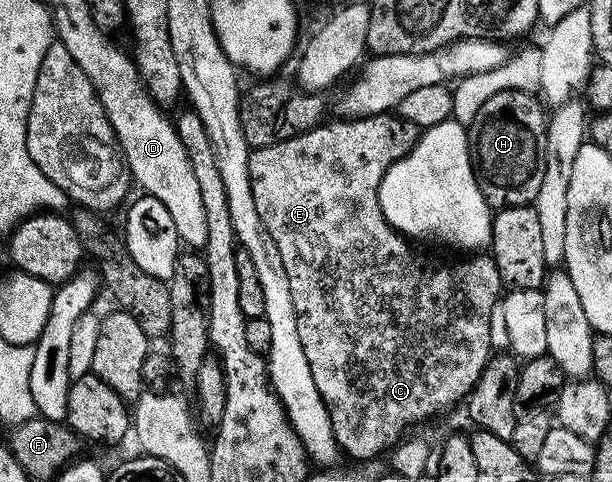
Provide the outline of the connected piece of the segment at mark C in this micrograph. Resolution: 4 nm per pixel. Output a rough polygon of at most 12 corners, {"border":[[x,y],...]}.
{"border":[[391,112],[252,149],[322,235],[278,251],[341,454],[467,398],[488,255],[435,265],[382,215],[418,133]]}

